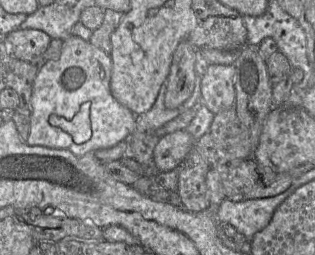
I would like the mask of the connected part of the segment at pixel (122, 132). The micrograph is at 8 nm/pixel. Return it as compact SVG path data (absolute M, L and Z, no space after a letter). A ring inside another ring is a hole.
M78 36L64 40L59 59L45 62L34 80L29 146L68 149L82 157L112 148L134 131L136 116L119 103L110 91L112 58Z

